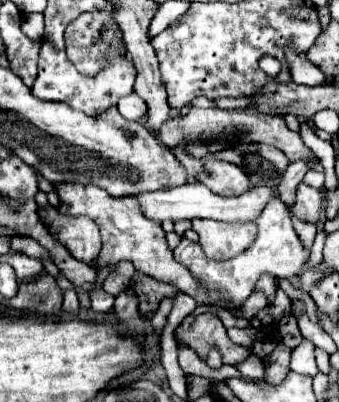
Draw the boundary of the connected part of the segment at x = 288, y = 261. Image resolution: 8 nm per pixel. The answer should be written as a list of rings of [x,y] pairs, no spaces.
[[[271,200],[255,224],[259,228],[259,238],[257,238],[259,244],[253,242],[253,246],[251,246],[251,250],[247,250],[247,254],[239,254],[239,258],[233,258],[231,262],[211,262],[209,258],[203,258],[201,246],[187,238],[181,238],[181,242],[173,250],[173,254],[175,254],[177,262],[181,262],[183,266],[189,266],[189,272],[195,278],[199,278],[211,290],[211,294],[229,296],[229,298],[233,298],[233,302],[239,302],[239,304],[245,302],[253,294],[255,284],[263,274],[275,274],[277,278],[287,278],[295,288],[303,288],[305,292],[309,292],[311,286],[317,282],[317,278],[321,278],[323,272],[317,266],[303,270],[305,262],[309,258],[309,250],[303,248],[297,232],[293,230],[289,210],[285,208],[285,204],[281,200]]]

